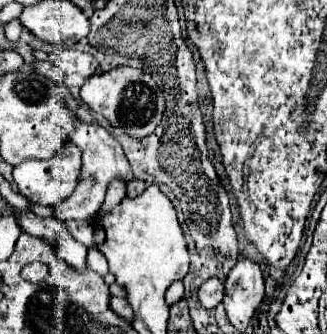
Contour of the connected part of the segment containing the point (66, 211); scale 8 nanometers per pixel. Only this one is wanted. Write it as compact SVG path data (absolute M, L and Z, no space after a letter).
M76 119L74 123L74 131L70 133L70 141L76 143L82 149L82 175L80 175L80 183L76 187L76 191L70 195L70 199L62 201L58 207L54 207L54 217L58 217L60 221L66 219L92 219L96 215L96 211L100 209L108 183L114 177L122 177L124 181L132 179L132 171L128 165L128 159L120 147L120 143L100 125L88 125L80 119Z

